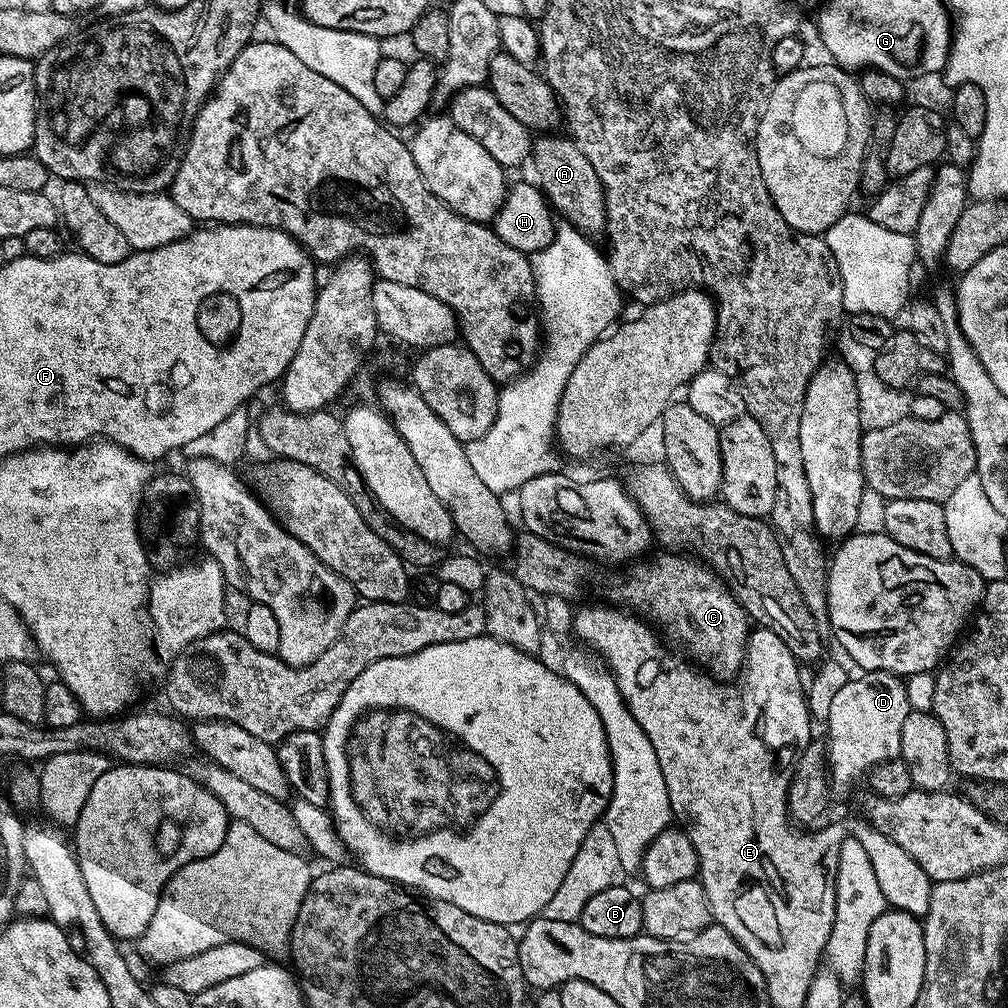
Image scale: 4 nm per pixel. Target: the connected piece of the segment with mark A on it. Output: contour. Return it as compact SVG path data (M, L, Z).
M541 133L537 135L532 142L532 155L530 157L531 164L534 164L536 178L540 190L544 196L547 197L549 203L553 209L565 220L571 227L576 228L588 239L596 240L607 231L608 215L605 208L605 190L602 186L601 179L598 178L598 172L594 170L594 166L591 165L590 160L586 154L582 153L582 150L576 144L576 141L569 135L561 133Z

